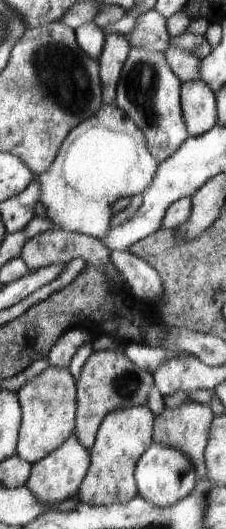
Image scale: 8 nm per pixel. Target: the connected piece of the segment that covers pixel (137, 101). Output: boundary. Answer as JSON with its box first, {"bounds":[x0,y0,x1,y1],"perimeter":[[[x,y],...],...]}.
{"bounds":[115,48,189,162],"perimeter":[[[132,48],[120,72],[115,106],[123,110],[140,128],[150,154],[159,162],[170,158],[189,137],[182,112],[180,79],[168,66],[165,52]]]}

